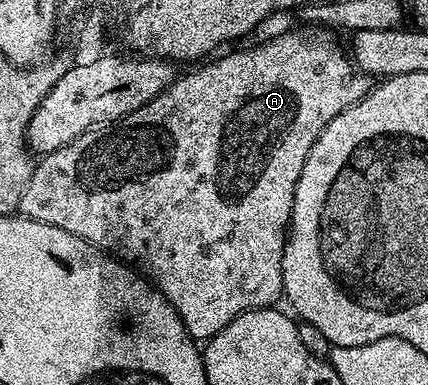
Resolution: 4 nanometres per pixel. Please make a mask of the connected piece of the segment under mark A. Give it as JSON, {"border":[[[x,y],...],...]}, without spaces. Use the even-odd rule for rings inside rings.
{"border":[[[302,26],[299,32],[282,32],[255,48],[242,48],[227,56],[219,55],[214,58],[219,60],[211,59],[206,62],[211,64],[203,63],[198,66],[203,68],[198,68],[187,76],[179,75],[159,96],[140,106],[140,110],[132,110],[132,114],[115,120],[113,124],[99,124],[96,128],[89,128],[72,142],[60,146],[60,150],[45,153],[35,163],[32,178],[28,178],[28,186],[24,186],[24,194],[20,194],[17,211],[30,220],[68,230],[68,234],[76,234],[76,238],[96,246],[101,252],[107,252],[115,260],[133,266],[164,294],[164,298],[174,307],[176,314],[180,314],[188,334],[196,342],[205,342],[220,334],[220,330],[224,330],[224,326],[228,326],[228,322],[232,322],[240,314],[277,305],[277,300],[281,301],[284,296],[282,263],[290,215],[294,209],[296,182],[304,170],[304,162],[316,138],[320,138],[324,126],[328,126],[332,118],[362,100],[372,88],[366,73],[354,67],[347,49],[343,45],[341,48],[330,36],[333,35],[327,29]]]}

